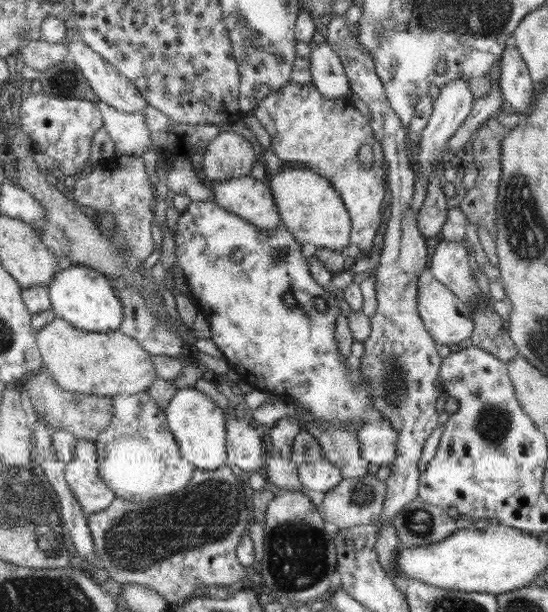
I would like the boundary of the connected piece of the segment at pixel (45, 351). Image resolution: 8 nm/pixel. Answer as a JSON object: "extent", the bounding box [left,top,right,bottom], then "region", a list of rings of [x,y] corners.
{"extent":[37,317,157,395],"region":[[[55,317],[37,332],[38,348],[46,369],[65,390],[89,395],[135,395],[146,392],[157,380],[151,353],[135,338],[120,331],[93,333]]]}

